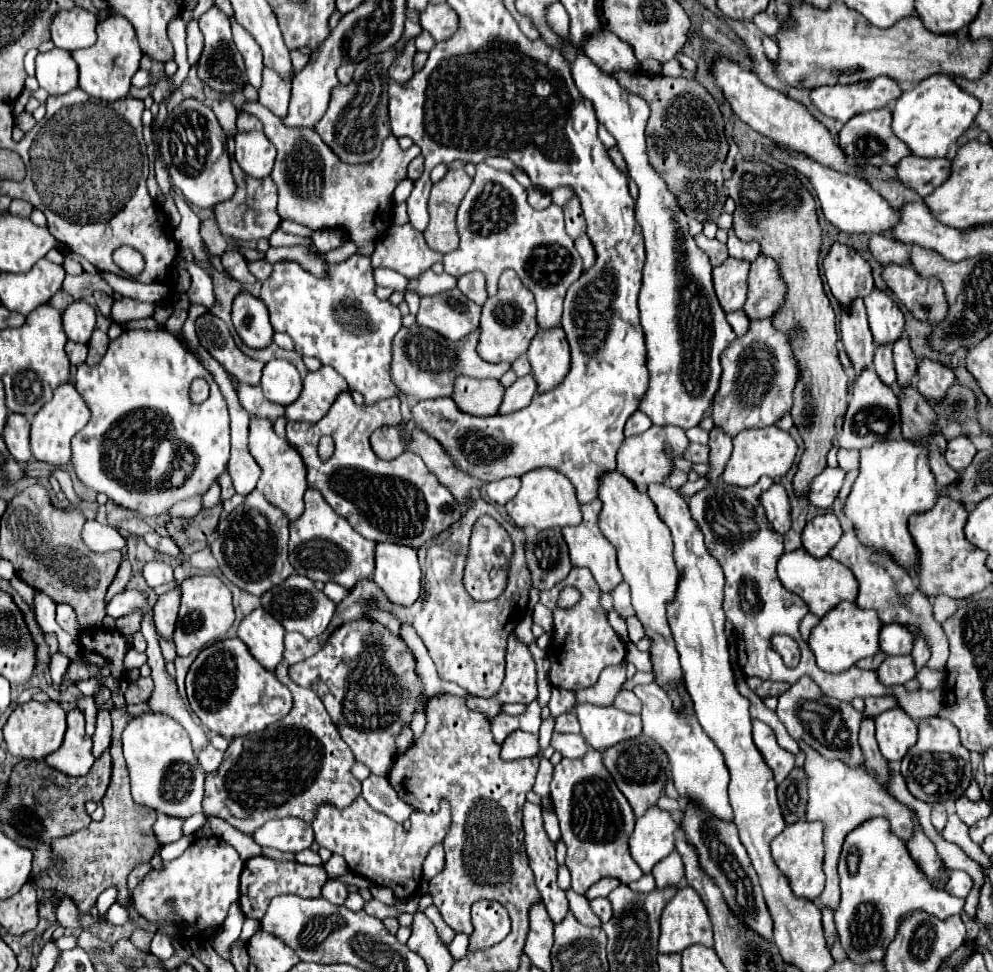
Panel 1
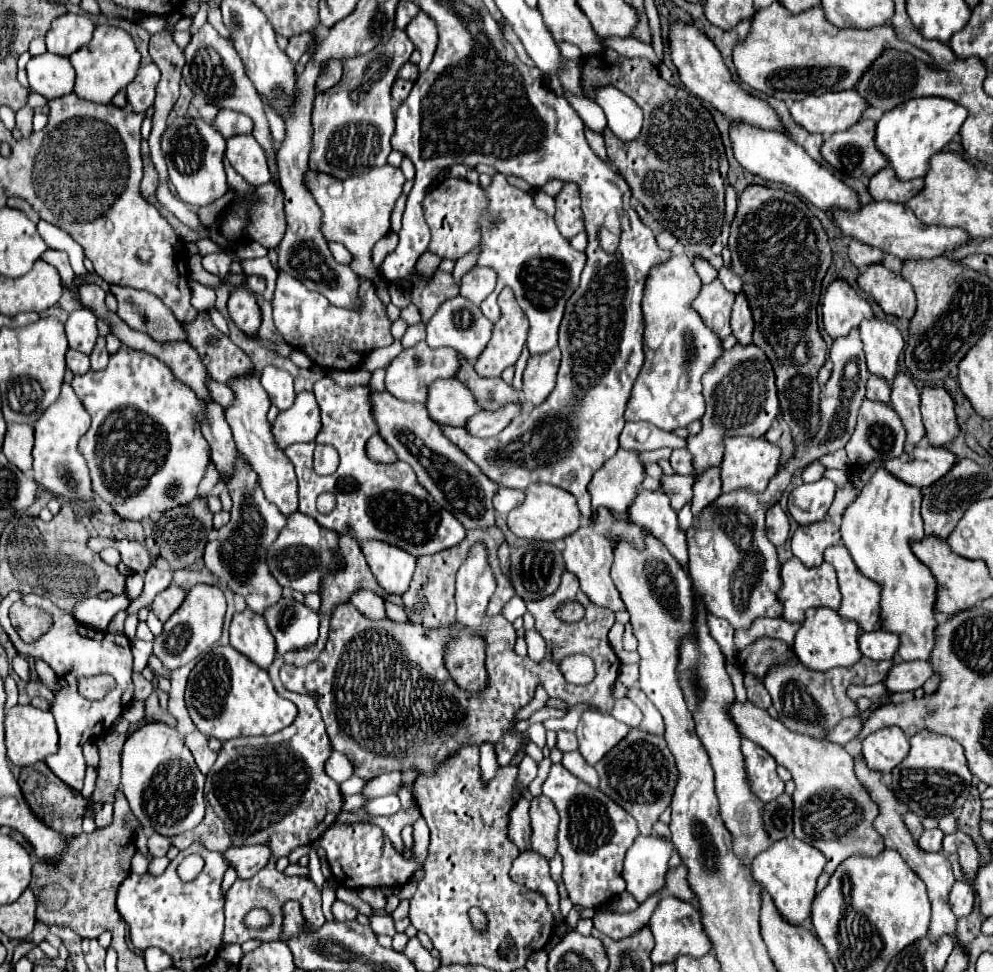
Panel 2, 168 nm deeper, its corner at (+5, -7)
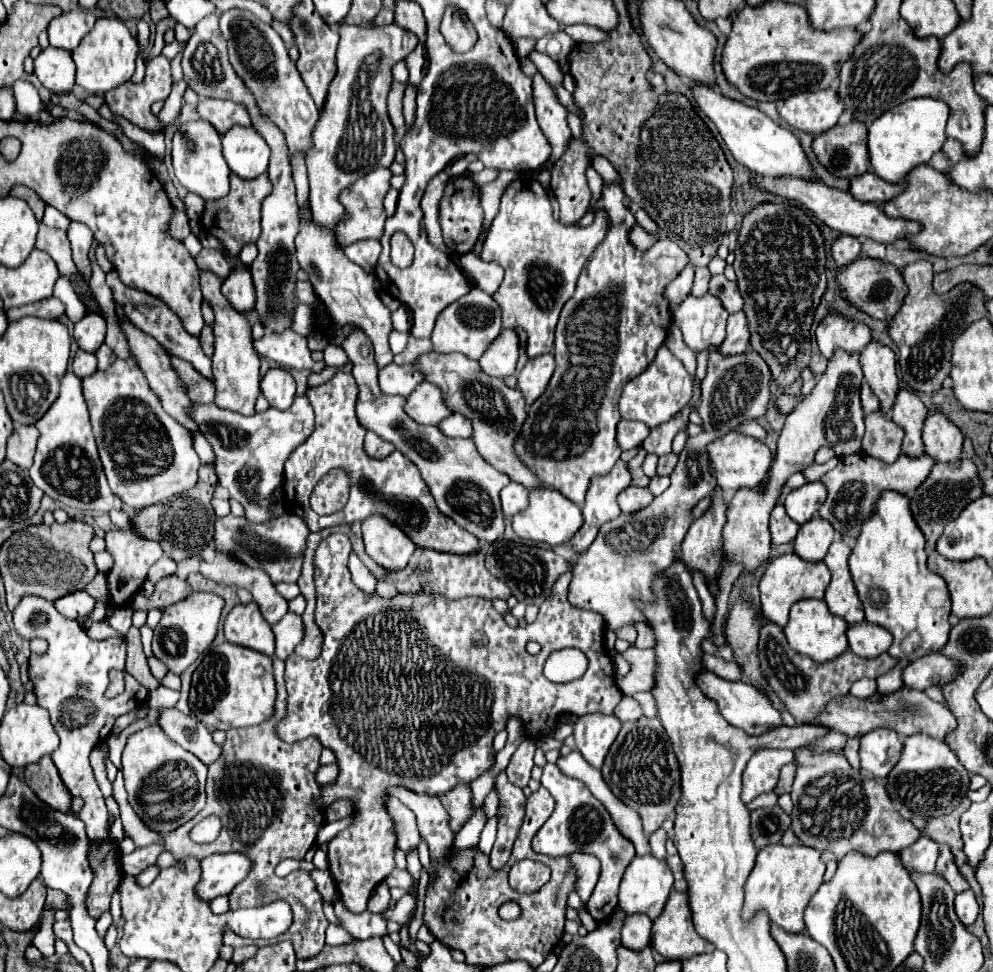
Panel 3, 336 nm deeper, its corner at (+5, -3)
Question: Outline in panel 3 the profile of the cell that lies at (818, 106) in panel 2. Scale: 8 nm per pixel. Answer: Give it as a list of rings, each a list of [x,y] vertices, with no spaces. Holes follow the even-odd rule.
[[[829,87],[823,91],[805,91],[797,93],[783,101],[779,115],[787,121],[789,127],[801,129],[807,133],[823,133],[837,125],[845,103],[841,101],[837,89]]]

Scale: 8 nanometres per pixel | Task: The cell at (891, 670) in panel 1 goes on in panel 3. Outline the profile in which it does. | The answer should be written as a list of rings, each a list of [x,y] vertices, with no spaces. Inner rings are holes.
[[[929,653],[917,661],[907,663],[903,669],[903,683],[909,689],[927,689],[931,685],[947,683],[959,673],[959,663],[943,657],[941,653]]]

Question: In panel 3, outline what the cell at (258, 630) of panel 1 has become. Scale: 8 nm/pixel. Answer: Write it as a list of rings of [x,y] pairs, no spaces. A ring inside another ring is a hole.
[[[255,603],[235,605],[225,619],[225,637],[229,643],[255,649],[267,657],[273,657],[275,637],[271,625],[259,613]]]

